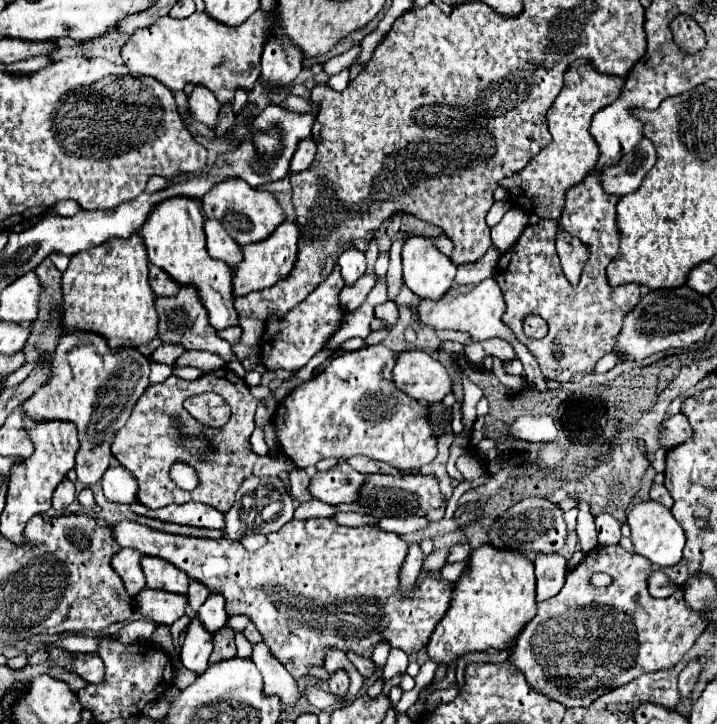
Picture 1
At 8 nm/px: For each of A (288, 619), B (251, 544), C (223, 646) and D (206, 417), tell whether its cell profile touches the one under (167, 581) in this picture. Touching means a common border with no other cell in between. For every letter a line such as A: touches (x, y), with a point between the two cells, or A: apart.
A: touches (168, 562)
B: apart
C: apart
D: apart

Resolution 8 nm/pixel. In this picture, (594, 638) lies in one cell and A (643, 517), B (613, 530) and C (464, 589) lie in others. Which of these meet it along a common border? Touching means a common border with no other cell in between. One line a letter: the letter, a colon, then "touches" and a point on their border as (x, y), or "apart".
A: touches (645, 559)
B: touches (609, 545)
C: touches (525, 624)

